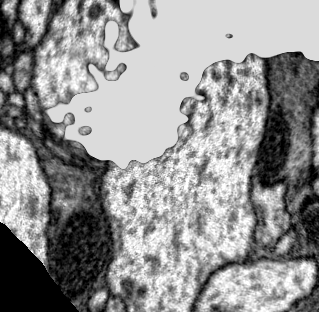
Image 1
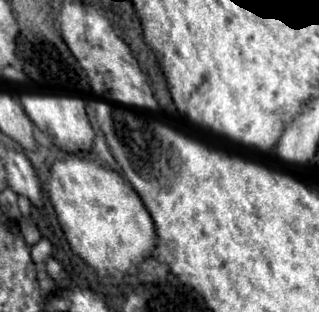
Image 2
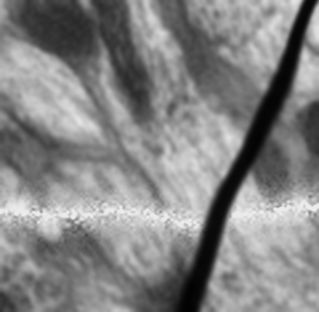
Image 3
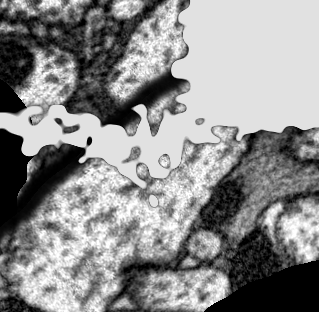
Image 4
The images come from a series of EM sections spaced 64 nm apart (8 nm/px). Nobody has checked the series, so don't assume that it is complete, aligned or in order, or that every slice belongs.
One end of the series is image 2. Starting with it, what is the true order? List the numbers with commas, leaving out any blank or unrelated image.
2, 3, 4, 1

